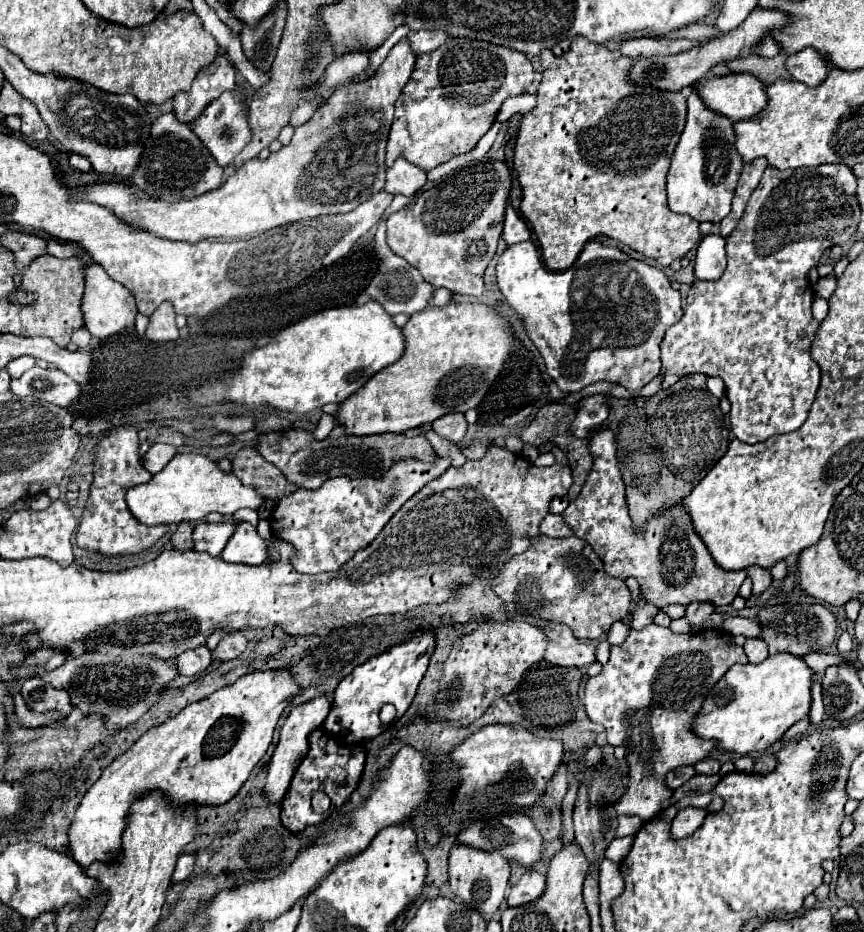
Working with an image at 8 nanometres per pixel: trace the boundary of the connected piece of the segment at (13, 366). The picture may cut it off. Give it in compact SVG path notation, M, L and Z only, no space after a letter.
M20 356L20 358L10 360L8 366L6 366L6 370L8 370L8 374L10 374L12 378L20 378L26 370L30 370L30 368L34 368L34 366L36 366L36 358Z

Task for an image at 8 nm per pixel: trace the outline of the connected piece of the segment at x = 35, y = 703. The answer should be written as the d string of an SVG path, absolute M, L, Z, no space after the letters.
M42 678L24 680L20 692L22 692L22 698L26 700L26 704L36 712L46 712L46 710L58 710L62 714L72 712L72 702L70 702L68 690L64 690L64 688L58 690L58 688L46 686Z

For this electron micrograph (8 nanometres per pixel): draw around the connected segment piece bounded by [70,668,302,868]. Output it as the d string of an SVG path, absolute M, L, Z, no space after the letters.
M286 668L282 670L266 670L266 672L252 672L242 678L238 678L234 684L228 684L214 694L210 694L204 700L198 700L194 704L188 704L180 714L174 718L168 718L164 724L154 726L146 734L140 736L140 740L126 750L122 756L118 756L100 776L100 780L84 794L76 818L70 826L70 854L72 858L88 868L94 860L114 860L120 854L120 838L124 830L124 818L130 810L130 804L136 796L148 792L148 790L164 790L166 796L176 804L224 804L228 802L240 786L250 776L252 768L260 762L260 758L266 754L272 734L276 728L278 718L282 716L284 708L290 704L290 700L302 690L302 686L296 682L294 674Z

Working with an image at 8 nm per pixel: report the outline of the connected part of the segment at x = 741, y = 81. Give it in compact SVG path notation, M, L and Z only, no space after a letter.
M730 72L726 76L696 82L696 86L700 86L700 94L712 110L718 110L734 122L754 118L768 104L764 86L752 74Z

